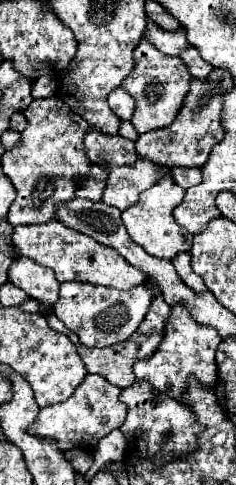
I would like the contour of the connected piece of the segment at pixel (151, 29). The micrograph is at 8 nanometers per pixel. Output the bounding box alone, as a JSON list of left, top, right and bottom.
[144,19,190,57]

